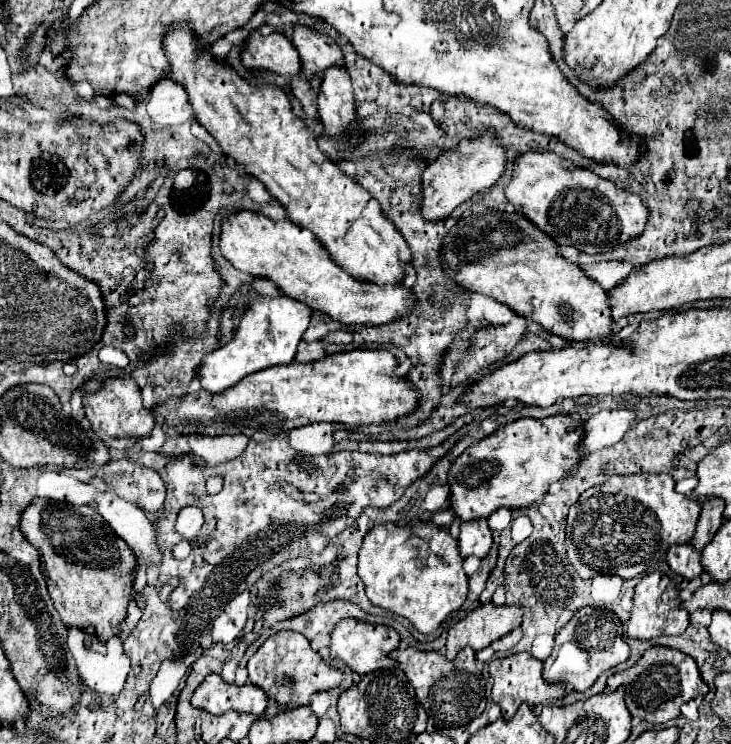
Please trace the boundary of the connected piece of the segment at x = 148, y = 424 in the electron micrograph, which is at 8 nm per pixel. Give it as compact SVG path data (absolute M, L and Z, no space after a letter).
M109 378L103 388L93 394L83 396L85 416L91 428L101 438L145 438L151 436L155 422L141 402L141 390L133 378Z

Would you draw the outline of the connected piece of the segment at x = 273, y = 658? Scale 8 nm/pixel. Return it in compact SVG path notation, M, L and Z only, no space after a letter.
M277 632L269 636L263 646L249 658L247 670L249 682L259 686L267 698L273 698L281 708L309 706L315 692L337 688L343 682L343 674L337 668L327 666L309 646L309 640L297 632Z

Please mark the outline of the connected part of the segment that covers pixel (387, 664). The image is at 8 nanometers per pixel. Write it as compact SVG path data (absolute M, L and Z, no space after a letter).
M341 620L337 628L331 632L331 658L345 662L357 674L369 674L375 670L393 668L395 660L391 660L391 652L399 646L399 634L389 626L371 626L361 620Z

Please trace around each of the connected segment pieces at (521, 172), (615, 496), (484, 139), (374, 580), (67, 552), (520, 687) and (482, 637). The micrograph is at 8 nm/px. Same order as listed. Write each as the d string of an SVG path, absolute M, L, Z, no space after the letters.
M525 152L515 160L513 178L505 188L507 200L515 206L517 212L533 220L541 230L545 230L557 244L575 246L585 254L605 254L611 252L615 246L635 240L643 234L649 222L649 210L637 194L627 190L619 190L611 180L605 180L593 174L587 168L573 166L571 160L559 158L553 152Z
M669 474L611 476L601 486L585 490L569 508L565 544L569 562L583 580L609 574L627 580L645 574L653 564L665 560L667 554L669 568L693 580L703 572L703 566L699 562L699 552L689 548L687 542L695 532L699 512L701 506L697 500L675 492L675 482Z
M487 128L475 138L465 138L455 148L445 148L423 174L423 200L421 212L427 220L447 218L455 206L467 202L477 192L491 188L507 168L507 150L495 128Z
M487 520L461 524L459 548L457 542L449 536L449 530L435 524L381 524L365 536L359 550L357 570L371 604L407 618L419 632L429 634L437 630L451 612L459 610L467 598L467 576L461 568L463 558L485 558L491 544L493 540Z
M37 498L21 514L21 532L39 550L47 590L63 624L79 630L93 626L101 642L119 638L127 608L137 600L133 590L137 560L125 540L101 520L101 514L91 506L55 504Z
M525 652L507 656L507 658L499 658L489 664L489 674L493 678L491 698L495 704L499 704L503 720L511 720L511 716L517 712L517 708L523 702L527 702L529 708L535 708L537 704L543 704L543 702L561 700L567 694L565 684L545 684L545 680L541 678L541 672L543 672L543 662L539 662L537 658L533 658L531 654L525 654Z
M483 604L453 624L447 632L447 660L453 660L459 650L471 646L475 652L487 648L493 640L521 626L523 610L519 606Z

